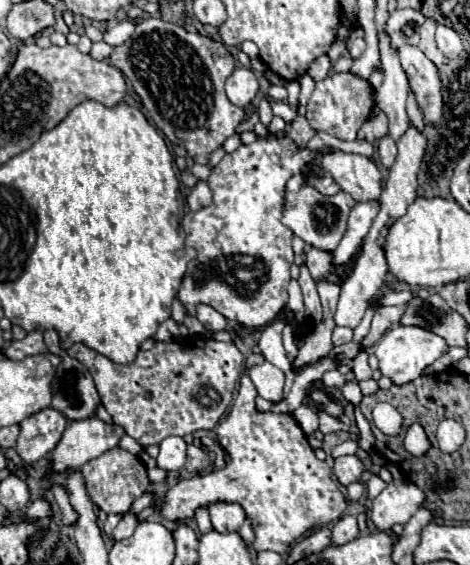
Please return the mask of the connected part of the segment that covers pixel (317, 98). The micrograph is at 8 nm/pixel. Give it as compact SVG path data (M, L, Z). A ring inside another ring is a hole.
M351 72L335 74L317 82L307 104L307 120L313 130L323 130L341 140L355 140L359 128L369 120L375 108L375 92L367 80Z

